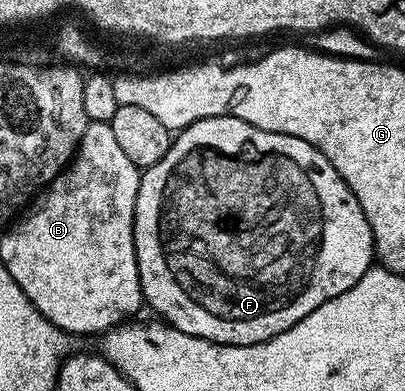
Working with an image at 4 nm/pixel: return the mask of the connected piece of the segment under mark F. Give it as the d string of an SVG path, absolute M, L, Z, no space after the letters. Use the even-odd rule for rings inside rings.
M233 115L194 121L173 138L172 144L166 149L166 157L162 157L158 165L143 168L134 205L134 249L144 303L152 306L163 322L199 339L239 347L278 337L278 333L314 313L318 305L346 293L346 289L353 287L374 263L372 226L370 221L366 221L366 213L362 213L358 197L354 197L350 185L342 181L338 169L334 169L334 165L330 165L330 161L326 161L326 157L318 153L310 141L302 141L302 137L290 137L286 133L258 129Z

